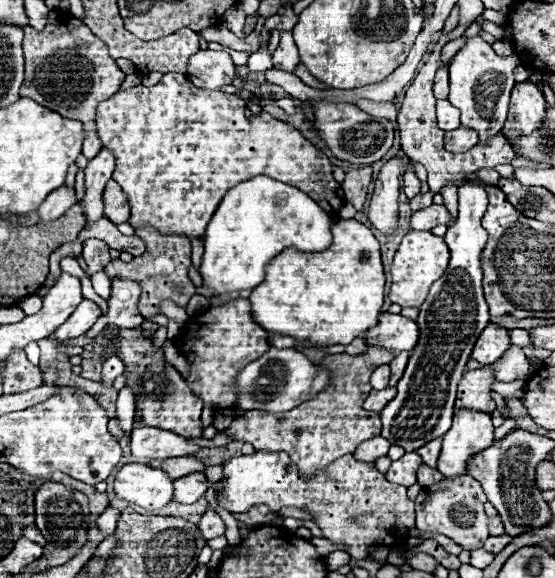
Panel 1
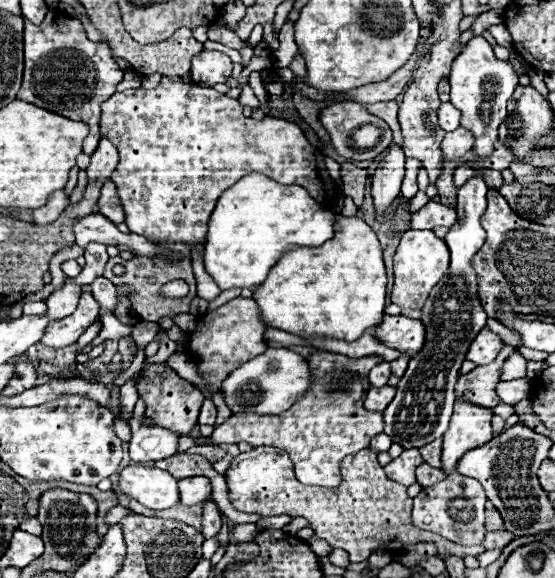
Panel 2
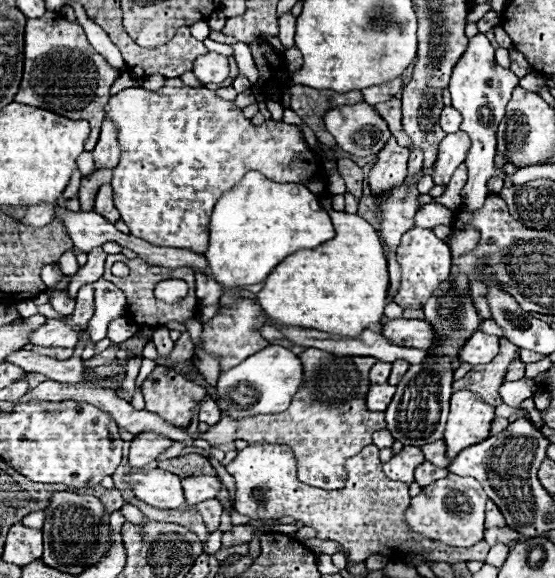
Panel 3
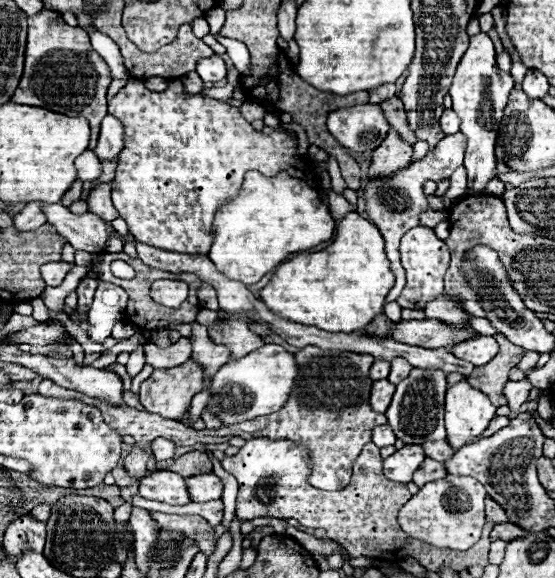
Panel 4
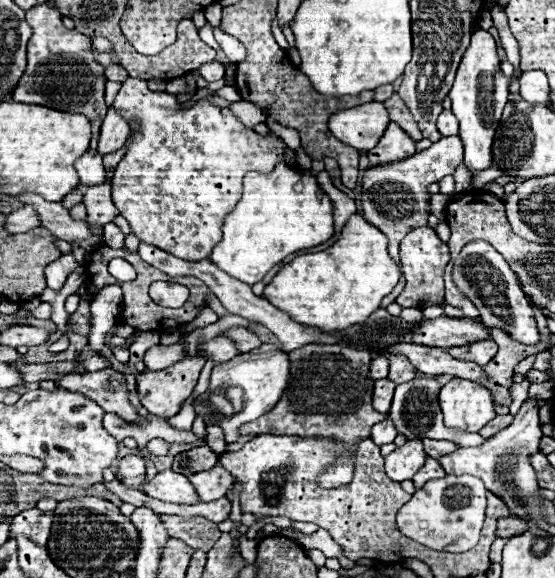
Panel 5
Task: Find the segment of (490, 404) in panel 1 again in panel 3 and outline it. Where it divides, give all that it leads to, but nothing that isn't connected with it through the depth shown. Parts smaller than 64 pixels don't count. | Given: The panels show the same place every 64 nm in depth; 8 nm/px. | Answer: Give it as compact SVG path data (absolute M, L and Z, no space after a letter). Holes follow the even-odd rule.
M500 338L498 356L484 366L472 366L472 370L464 378L454 382L454 390L468 388L470 392L478 394L484 402L488 402L492 406L500 406L502 398L498 394L498 388L504 382L510 362L514 362L518 358L520 358L520 348L514 346L512 342L508 342L506 338Z

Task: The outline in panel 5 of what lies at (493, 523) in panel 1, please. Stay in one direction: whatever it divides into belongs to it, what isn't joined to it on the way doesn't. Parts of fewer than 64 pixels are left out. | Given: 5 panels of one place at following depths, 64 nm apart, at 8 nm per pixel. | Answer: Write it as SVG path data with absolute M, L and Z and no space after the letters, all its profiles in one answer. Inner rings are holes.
M488 492L488 508L486 508L486 516L498 520L498 518L510 516L510 510L508 510L508 506L504 504L504 500L500 500L500 498L496 498L496 494Z

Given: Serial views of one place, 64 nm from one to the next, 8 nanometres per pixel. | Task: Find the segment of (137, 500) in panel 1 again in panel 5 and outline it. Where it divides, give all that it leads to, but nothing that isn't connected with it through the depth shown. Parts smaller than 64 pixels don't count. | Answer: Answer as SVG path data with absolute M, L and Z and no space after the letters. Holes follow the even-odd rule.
M174 470L158 472L156 478L152 478L146 484L144 492L150 498L162 500L162 502L172 502L172 504L198 504L200 502L192 482L188 482L186 476L182 476Z

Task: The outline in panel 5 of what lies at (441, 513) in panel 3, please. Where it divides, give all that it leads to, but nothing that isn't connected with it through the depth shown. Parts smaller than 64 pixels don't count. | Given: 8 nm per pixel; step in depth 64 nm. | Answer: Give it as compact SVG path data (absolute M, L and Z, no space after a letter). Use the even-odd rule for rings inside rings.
M462 474L462 476L444 476L438 480L430 480L424 488L416 490L400 512L396 514L398 528L404 536L432 548L444 552L466 552L478 544L484 510L486 510L486 488L480 478Z

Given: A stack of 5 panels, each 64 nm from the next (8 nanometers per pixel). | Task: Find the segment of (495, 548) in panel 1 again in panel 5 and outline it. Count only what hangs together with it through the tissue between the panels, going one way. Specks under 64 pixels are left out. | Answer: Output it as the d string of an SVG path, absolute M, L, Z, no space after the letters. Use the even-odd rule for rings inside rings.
M510 516L498 520L498 536L500 538L512 538L526 530L528 530L528 522L524 522L524 520L510 520Z

